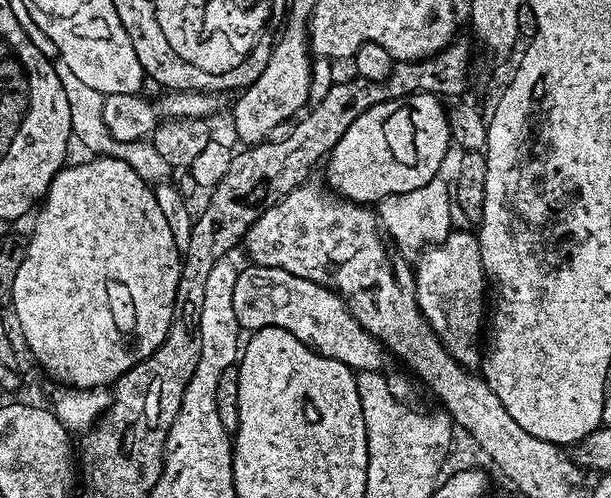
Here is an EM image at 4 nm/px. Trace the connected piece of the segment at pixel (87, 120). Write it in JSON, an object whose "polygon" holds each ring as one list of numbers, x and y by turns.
{"polygon":[[61,60,54,62,55,74,61,80,61,87,64,88,65,99,69,102,69,115,71,125,71,135,76,142,80,141,85,148,88,149,88,154,98,155,100,157,112,157,119,159,121,163,127,163,129,167,133,167,133,171,137,171,137,175,141,175,141,179,148,183,163,183,168,180,169,175,172,176,173,170,165,160,157,155,157,150,150,140,144,139,141,141,118,141,109,135,109,129,105,127,104,121,104,94,101,94,93,87,86,86,85,83,78,79,74,73,69,69,69,65]]}

